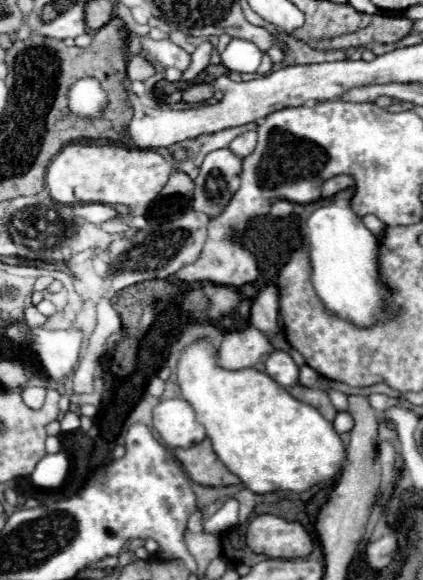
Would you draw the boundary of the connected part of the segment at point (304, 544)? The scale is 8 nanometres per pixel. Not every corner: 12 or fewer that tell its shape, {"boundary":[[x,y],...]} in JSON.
{"boundary":[[256,515],[246,543],[278,559],[308,557],[314,547],[300,523]]}

